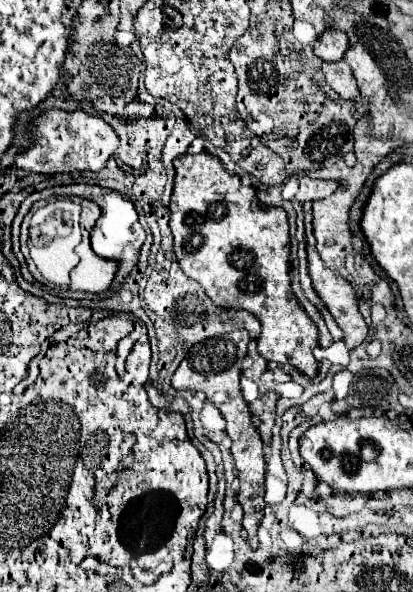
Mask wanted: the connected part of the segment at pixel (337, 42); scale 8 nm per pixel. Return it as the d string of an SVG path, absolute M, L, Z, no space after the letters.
M334 28L320 34L320 38L314 44L314 54L326 62L336 62L336 60L342 60L346 46L348 46L346 34Z

